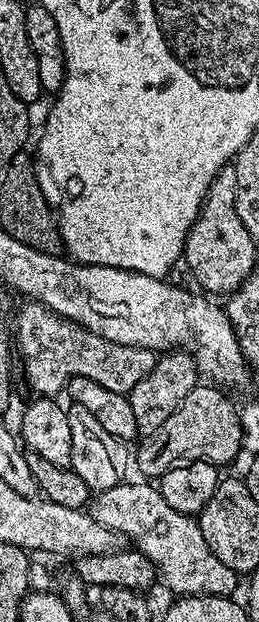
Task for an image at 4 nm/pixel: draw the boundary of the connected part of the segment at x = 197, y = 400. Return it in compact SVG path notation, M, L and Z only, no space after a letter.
M198 383L191 395L187 395L187 399L179 403L171 419L167 419L167 423L163 423L163 427L159 427L155 435L140 442L141 446L135 449L135 469L145 476L142 478L159 479L175 467L196 461L224 467L243 453L241 415L238 406L233 406L232 399L225 393L228 392L212 384Z

